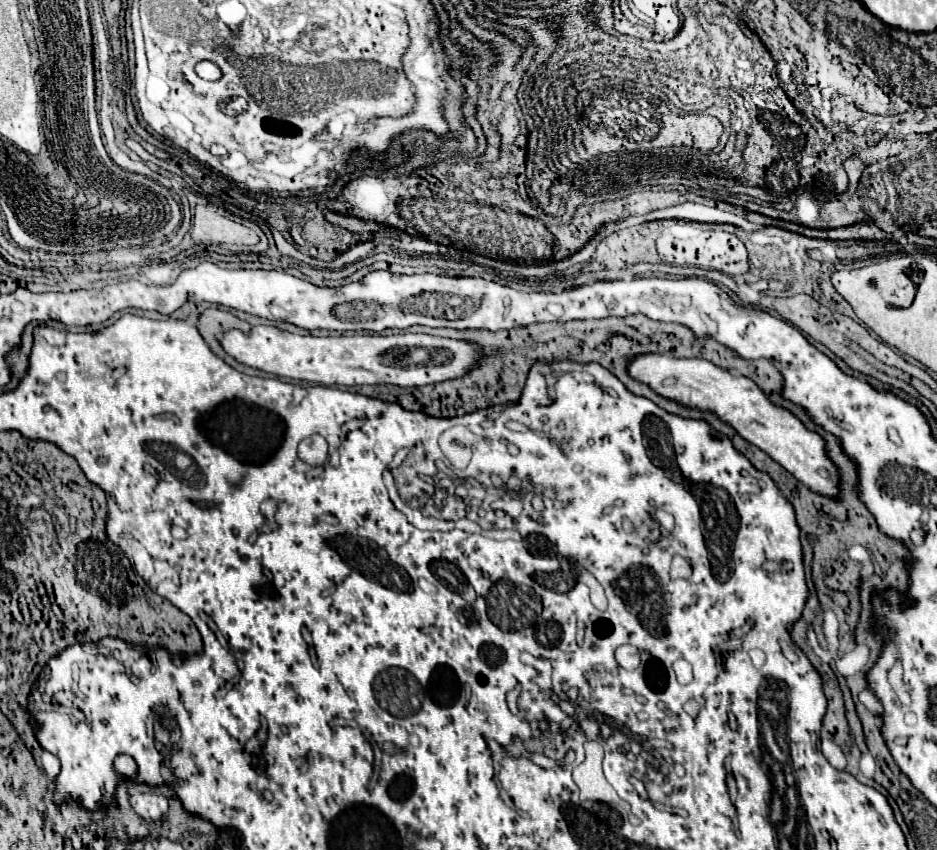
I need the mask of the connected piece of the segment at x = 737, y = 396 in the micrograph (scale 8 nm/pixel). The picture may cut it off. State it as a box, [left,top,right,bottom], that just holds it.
[627,354,835,494]

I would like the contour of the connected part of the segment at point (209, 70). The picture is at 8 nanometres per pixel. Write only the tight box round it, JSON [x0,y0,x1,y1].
[197,60,223,80]

